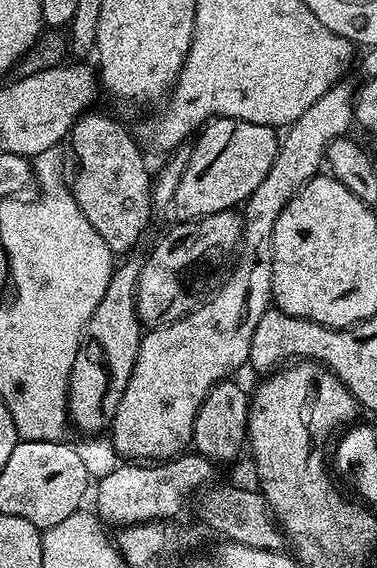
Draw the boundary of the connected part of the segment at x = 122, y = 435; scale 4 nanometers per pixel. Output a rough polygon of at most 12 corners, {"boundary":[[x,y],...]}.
{"boundary":[[337,81],[281,134],[232,272],[146,329],[108,436],[161,463],[271,308],[274,224],[355,124]]}

